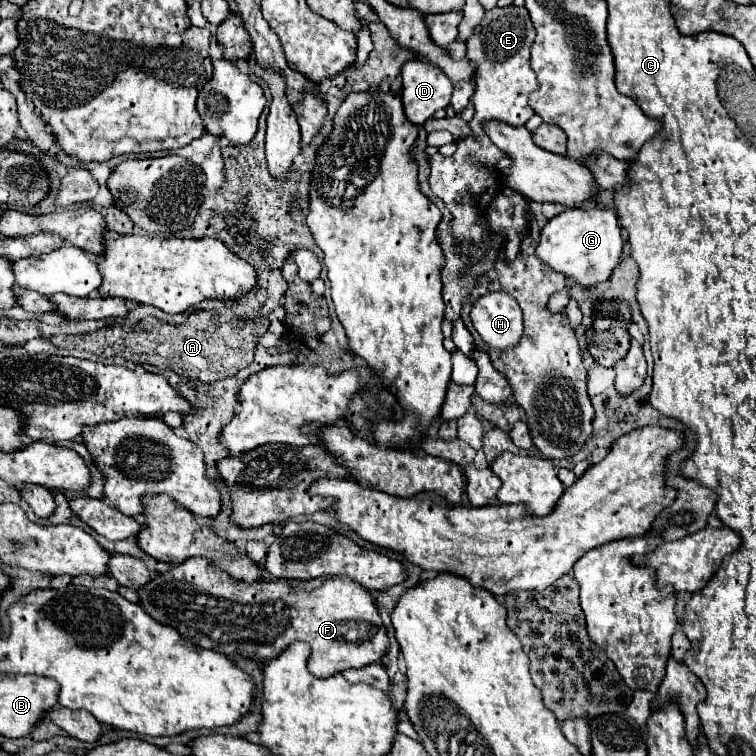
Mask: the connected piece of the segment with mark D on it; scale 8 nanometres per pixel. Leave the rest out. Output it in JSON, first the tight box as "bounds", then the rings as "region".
{"bounds":[401,59,453,125],"region":[[[413,59],[401,69],[403,77],[403,107],[411,123],[423,125],[437,109],[449,105],[453,83],[433,63]]]}

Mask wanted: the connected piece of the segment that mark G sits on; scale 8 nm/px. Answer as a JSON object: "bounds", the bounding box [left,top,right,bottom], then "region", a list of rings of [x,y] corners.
{"bounds":[535,207,623,287],"region":[[[573,207],[547,221],[535,253],[545,265],[575,279],[581,287],[593,287],[611,277],[621,251],[623,239],[615,211],[601,207]]]}

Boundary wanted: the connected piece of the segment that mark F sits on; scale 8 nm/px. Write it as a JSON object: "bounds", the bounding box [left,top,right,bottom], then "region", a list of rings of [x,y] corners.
{"bounds":[139,557,389,677],"region":[[[191,557],[185,563],[171,567],[167,573],[151,579],[139,589],[141,607],[155,621],[177,629],[185,639],[201,649],[211,649],[227,657],[249,657],[255,661],[269,661],[279,657],[293,641],[307,641],[313,649],[309,659],[309,671],[317,677],[331,677],[351,667],[367,667],[379,663],[389,651],[389,639],[385,639],[385,625],[381,621],[375,599],[365,587],[349,577],[329,577],[311,581],[261,581],[261,583],[237,583],[225,571],[203,557]]]}

